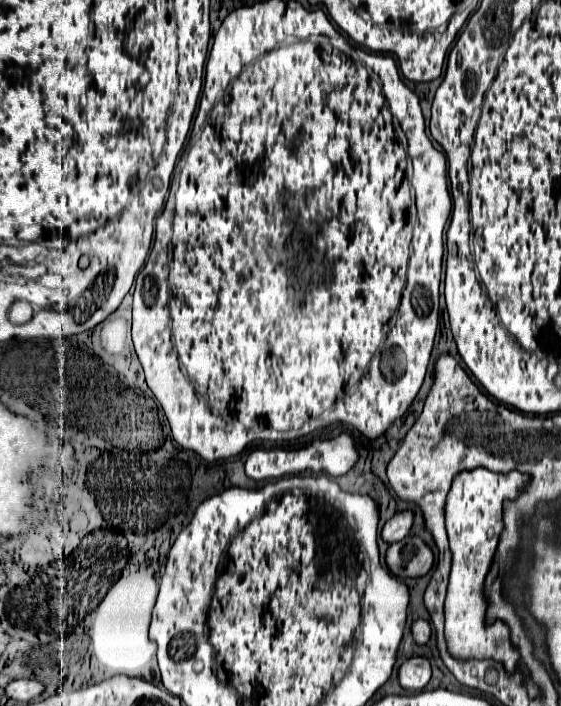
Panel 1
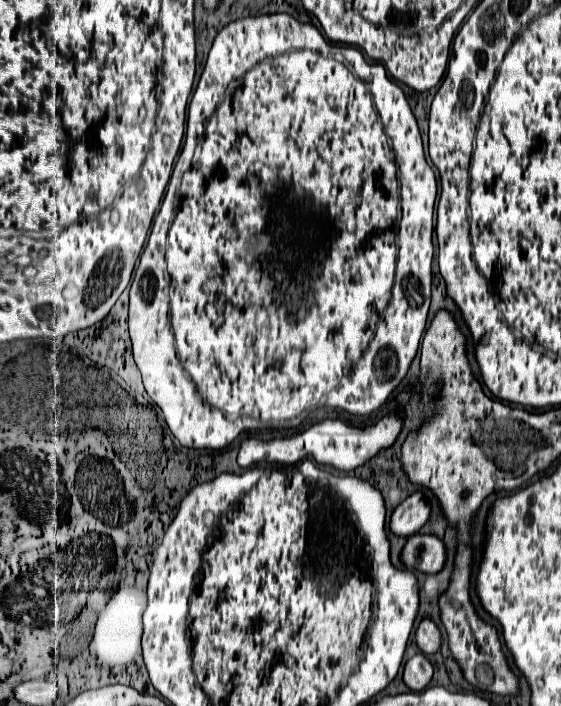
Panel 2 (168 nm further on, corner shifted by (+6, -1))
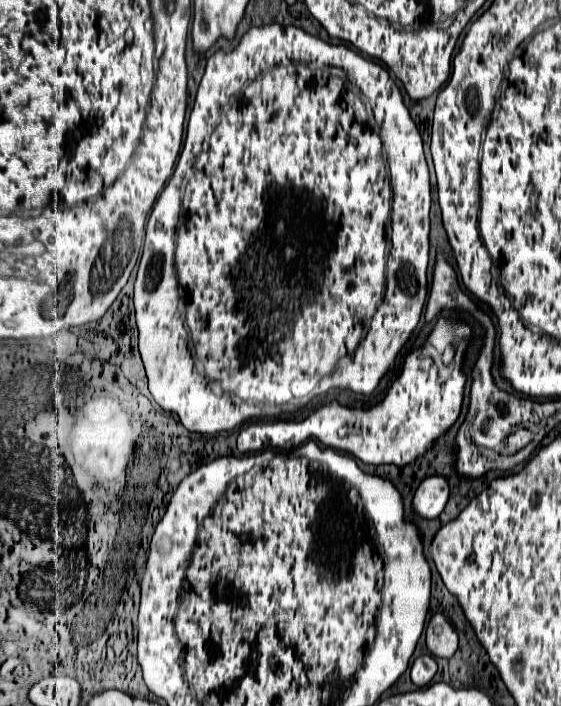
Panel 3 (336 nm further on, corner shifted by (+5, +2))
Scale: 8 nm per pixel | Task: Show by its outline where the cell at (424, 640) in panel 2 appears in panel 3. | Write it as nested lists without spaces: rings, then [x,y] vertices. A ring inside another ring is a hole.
[[[436,613],[426,627],[426,645],[432,655],[450,659],[458,649],[458,633],[454,625],[442,615]]]

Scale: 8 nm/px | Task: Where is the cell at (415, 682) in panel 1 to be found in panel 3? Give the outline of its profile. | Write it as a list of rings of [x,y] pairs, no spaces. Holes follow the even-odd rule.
[[[422,655],[414,661],[414,665],[410,669],[410,675],[412,675],[414,685],[426,687],[432,681],[432,677],[436,675],[436,671],[438,671],[438,665],[436,665],[434,657],[432,655]]]

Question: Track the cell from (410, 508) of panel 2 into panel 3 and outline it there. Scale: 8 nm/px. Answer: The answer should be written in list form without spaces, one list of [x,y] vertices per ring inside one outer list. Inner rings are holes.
[[[434,475],[434,477],[428,477],[428,479],[424,479],[420,483],[420,487],[418,487],[416,495],[414,495],[412,507],[420,517],[434,519],[446,507],[448,497],[450,497],[448,481],[444,477],[440,477],[440,475]]]

